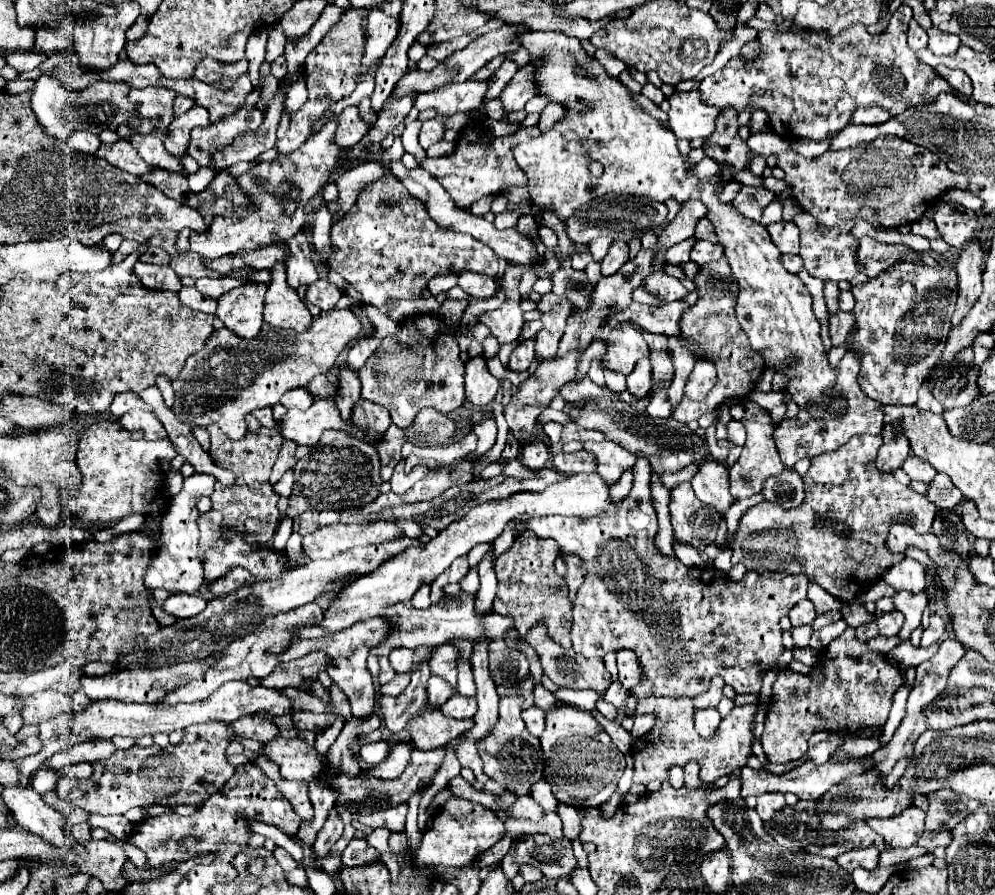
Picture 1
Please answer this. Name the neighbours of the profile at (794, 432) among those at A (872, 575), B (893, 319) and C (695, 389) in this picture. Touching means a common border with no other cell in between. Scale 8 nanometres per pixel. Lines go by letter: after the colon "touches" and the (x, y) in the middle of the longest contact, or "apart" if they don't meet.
A: touches (845, 443)
B: touches (873, 398)
C: apart

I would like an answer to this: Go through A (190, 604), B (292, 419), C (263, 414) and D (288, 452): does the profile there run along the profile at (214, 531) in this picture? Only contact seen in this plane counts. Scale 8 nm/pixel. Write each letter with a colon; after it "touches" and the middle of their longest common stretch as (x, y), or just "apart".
A: apart
B: touches (280, 433)
C: touches (268, 428)
D: touches (274, 462)

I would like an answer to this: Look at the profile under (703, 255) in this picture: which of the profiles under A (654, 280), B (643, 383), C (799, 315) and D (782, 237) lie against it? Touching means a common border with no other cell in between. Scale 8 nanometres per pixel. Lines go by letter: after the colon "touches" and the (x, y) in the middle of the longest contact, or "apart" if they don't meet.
A: apart
B: apart
C: touches (723, 249)
D: apart

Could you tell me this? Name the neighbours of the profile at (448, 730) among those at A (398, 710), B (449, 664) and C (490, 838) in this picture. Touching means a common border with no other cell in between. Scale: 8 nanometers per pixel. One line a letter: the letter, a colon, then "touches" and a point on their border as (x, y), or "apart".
A: touches (416, 715)
B: apart
C: apart

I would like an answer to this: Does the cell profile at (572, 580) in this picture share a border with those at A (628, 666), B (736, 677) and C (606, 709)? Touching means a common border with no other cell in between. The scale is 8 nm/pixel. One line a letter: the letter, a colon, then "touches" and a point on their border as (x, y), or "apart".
A: apart
B: touches (582, 567)
C: apart

